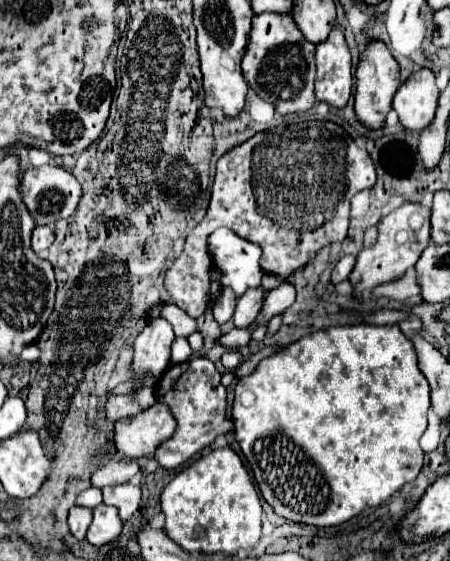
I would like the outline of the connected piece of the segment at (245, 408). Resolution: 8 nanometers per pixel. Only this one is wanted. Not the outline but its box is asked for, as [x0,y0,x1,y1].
[233,324,429,526]

